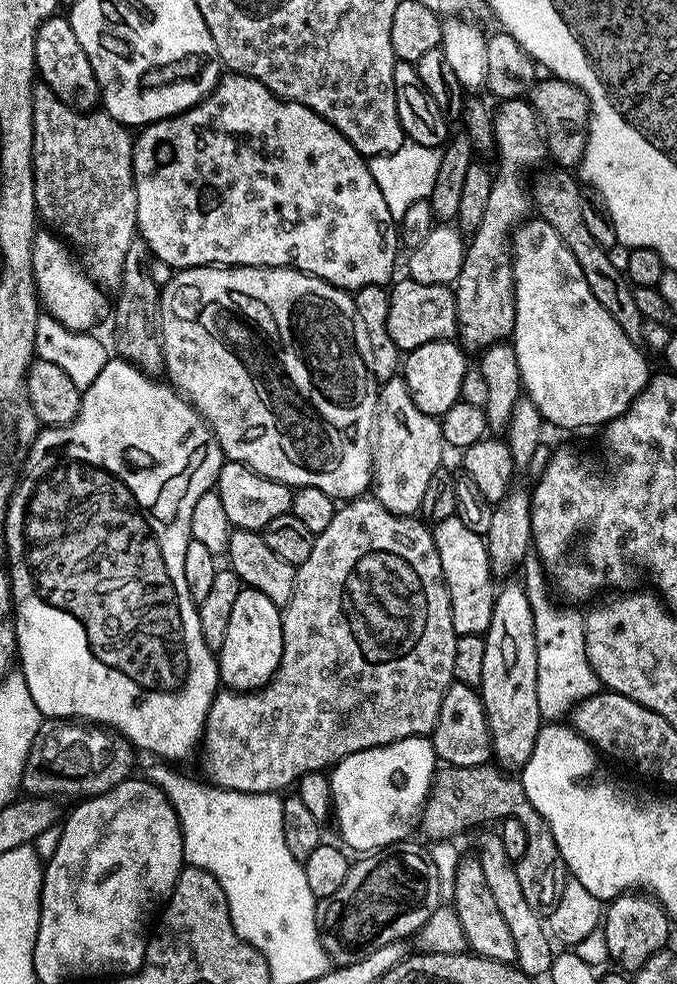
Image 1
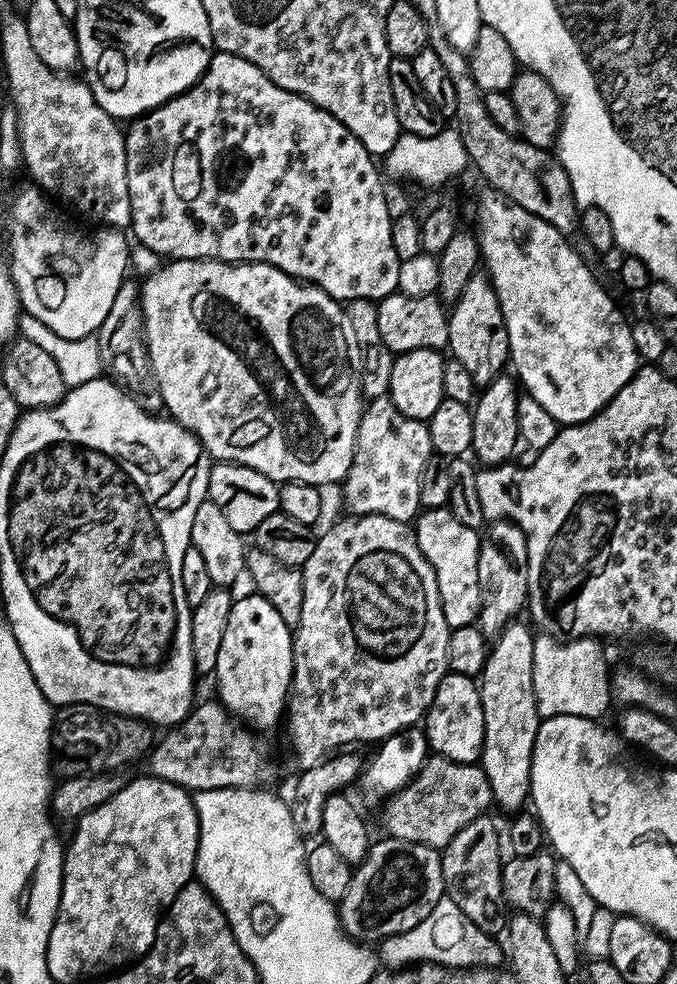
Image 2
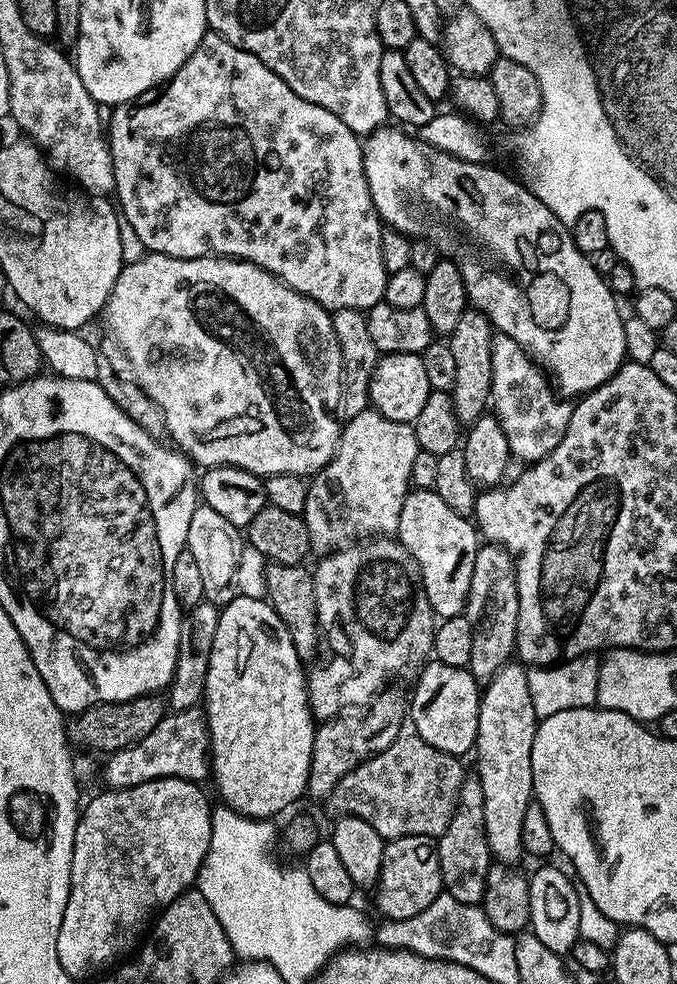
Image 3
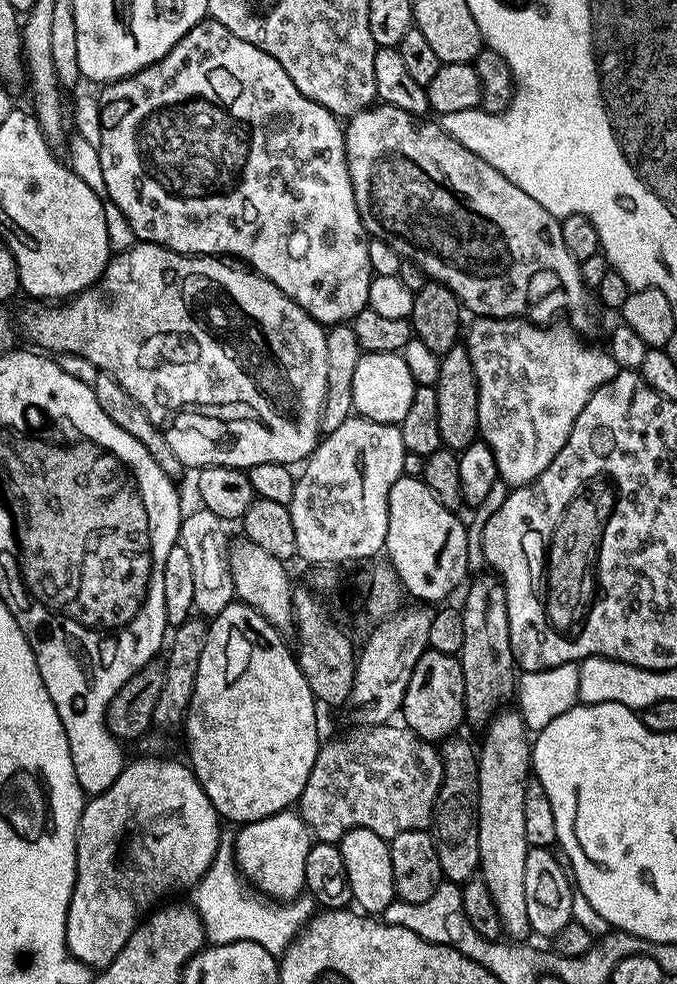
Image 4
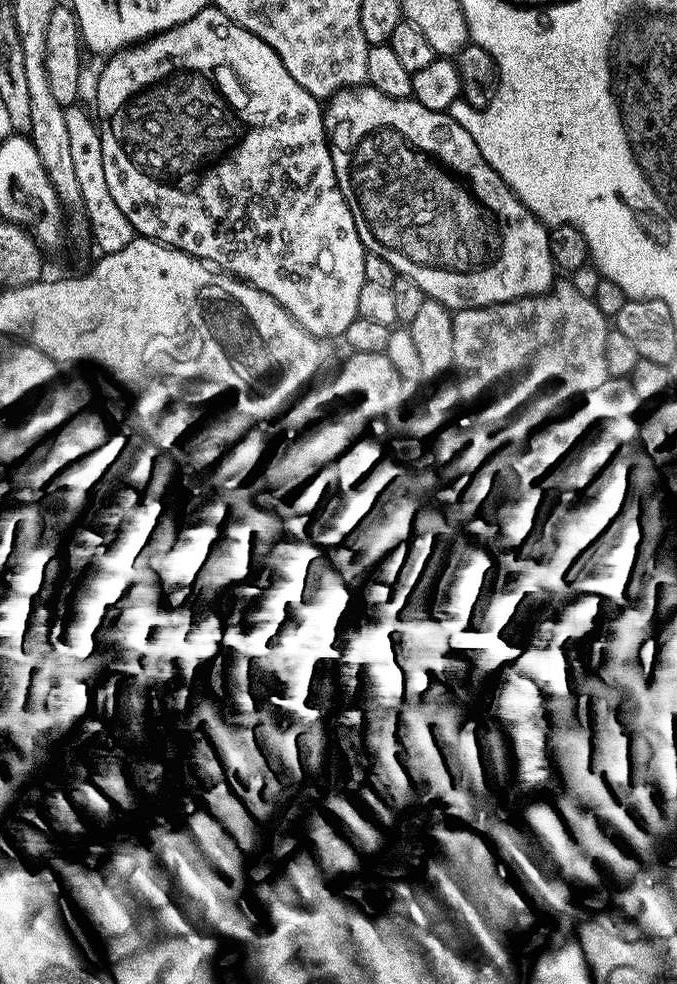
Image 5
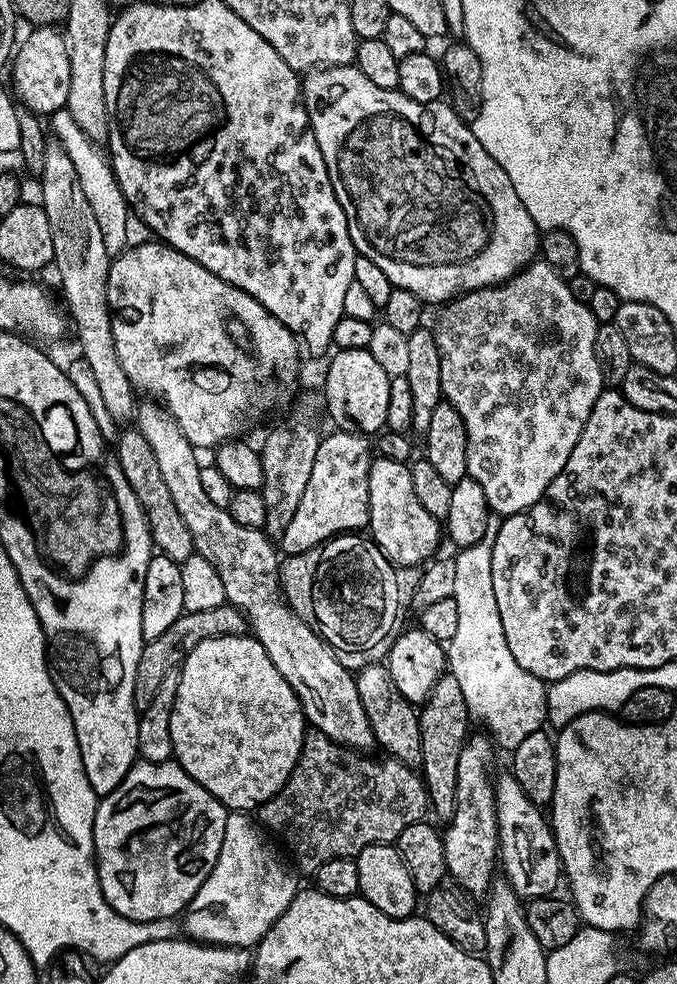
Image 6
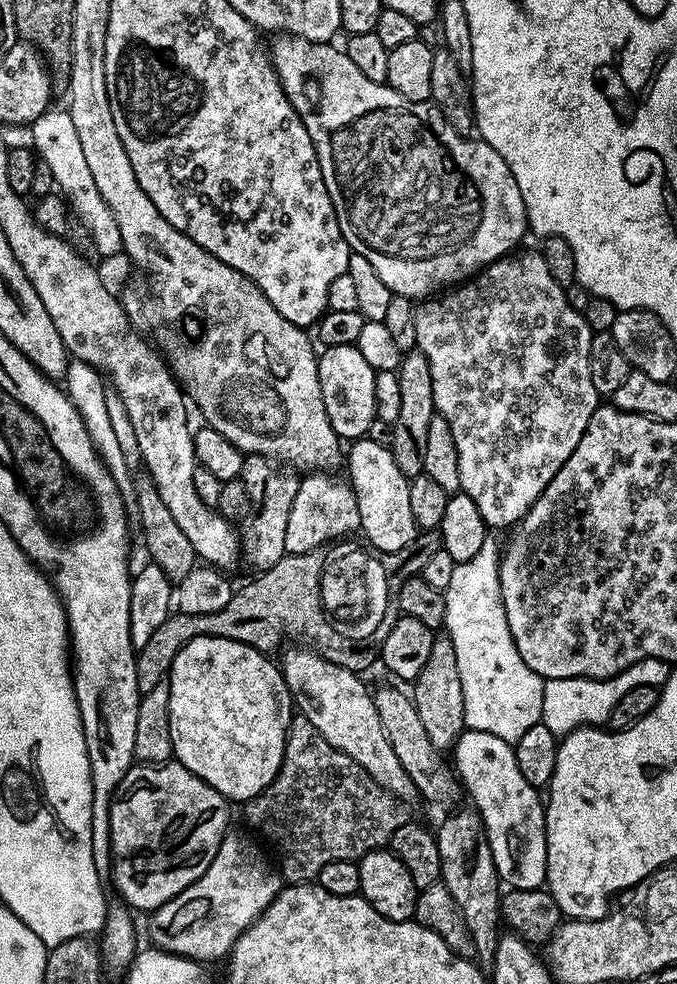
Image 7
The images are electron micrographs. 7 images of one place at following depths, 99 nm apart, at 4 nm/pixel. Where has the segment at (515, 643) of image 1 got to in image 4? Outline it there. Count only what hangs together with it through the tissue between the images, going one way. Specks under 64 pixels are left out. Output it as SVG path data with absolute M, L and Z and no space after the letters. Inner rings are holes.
M501 710L483 729L484 745L479 745L478 759L478 854L480 855L479 875L484 875L483 887L490 890L496 909L500 915L500 926L508 932L513 941L520 942L524 935L532 932L530 918L526 918L526 854L529 846L526 842L526 786L530 779L532 746L530 731L519 711Z

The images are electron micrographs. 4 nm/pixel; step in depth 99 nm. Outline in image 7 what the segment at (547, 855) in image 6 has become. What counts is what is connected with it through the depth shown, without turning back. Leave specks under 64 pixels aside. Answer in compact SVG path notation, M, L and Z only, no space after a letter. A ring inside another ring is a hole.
M465 730L456 739L450 756L463 791L473 800L474 811L484 824L490 854L501 881L509 889L544 888L548 878L544 821L546 804L538 789L522 778L515 747L494 734Z

